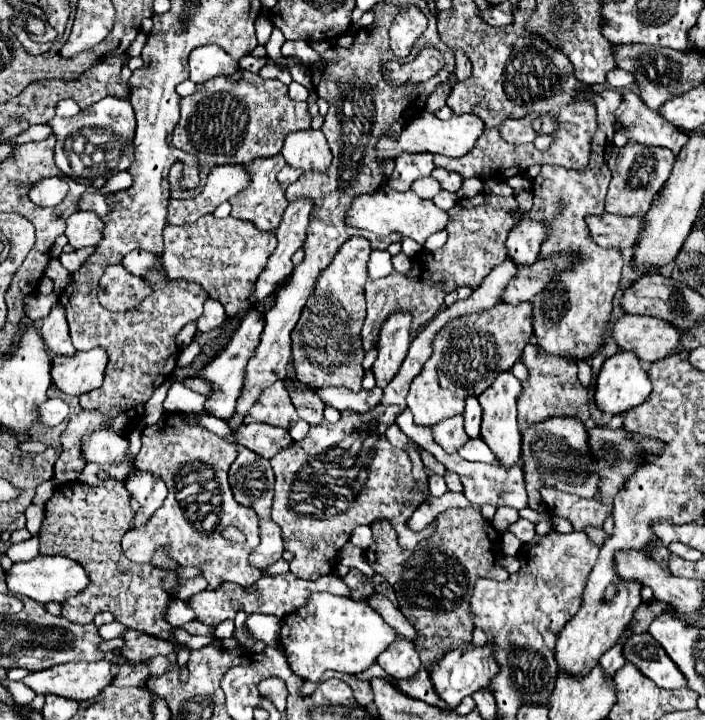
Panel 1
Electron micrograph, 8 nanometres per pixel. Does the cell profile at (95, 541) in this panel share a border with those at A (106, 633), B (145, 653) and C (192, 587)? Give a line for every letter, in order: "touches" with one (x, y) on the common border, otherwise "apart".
A: touches (121, 623)
B: touches (147, 634)
C: touches (183, 581)

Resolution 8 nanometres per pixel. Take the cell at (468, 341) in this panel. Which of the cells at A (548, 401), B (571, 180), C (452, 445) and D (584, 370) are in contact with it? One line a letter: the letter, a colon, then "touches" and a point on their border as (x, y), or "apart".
A: touches (523, 350)
B: touches (532, 320)
C: touches (446, 418)
D: apart

